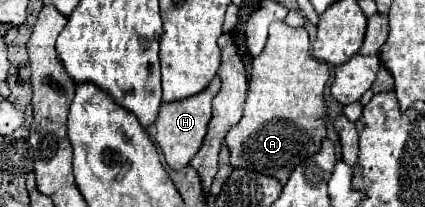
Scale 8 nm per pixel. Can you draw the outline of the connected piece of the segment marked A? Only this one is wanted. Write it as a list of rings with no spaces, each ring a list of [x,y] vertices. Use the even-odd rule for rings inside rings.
[[[274,22],[264,52],[252,62],[244,116],[226,134],[230,164],[278,178],[280,184],[284,184],[292,170],[306,156],[316,154],[328,136],[324,100],[328,78],[328,64],[310,54],[308,32],[304,28],[290,28],[284,22]]]

